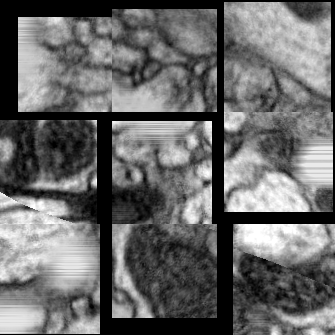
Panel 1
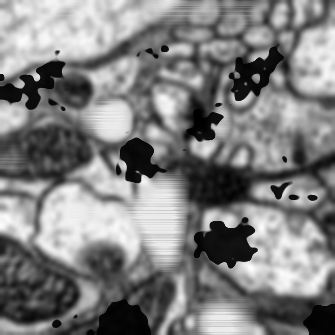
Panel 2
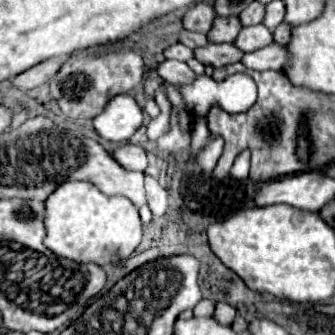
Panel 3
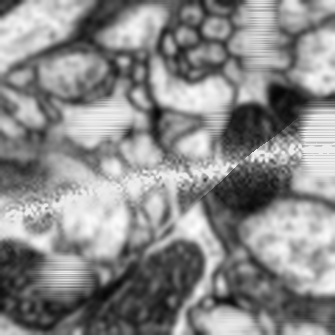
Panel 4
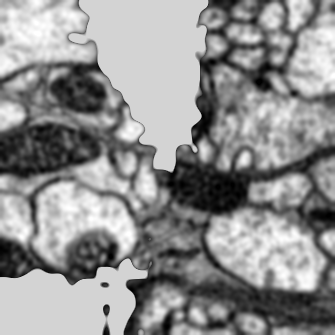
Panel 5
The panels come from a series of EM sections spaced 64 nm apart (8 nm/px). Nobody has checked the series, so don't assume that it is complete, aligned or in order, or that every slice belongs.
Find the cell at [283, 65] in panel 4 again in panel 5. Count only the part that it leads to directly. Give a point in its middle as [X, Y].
[252, 58]

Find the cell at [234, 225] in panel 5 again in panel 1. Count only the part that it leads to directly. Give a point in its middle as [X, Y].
[10, 246]

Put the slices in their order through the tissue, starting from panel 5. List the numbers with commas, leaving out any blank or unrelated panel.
5, 2, 3, 1, 4

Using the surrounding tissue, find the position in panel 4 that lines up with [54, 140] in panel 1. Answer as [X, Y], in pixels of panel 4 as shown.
[260, 132]

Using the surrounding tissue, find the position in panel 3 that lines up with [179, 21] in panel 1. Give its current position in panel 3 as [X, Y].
[170, 19]

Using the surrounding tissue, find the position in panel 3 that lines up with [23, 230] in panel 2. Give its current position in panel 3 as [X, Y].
[30, 235]

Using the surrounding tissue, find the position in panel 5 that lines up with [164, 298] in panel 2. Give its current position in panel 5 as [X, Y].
[160, 286]

